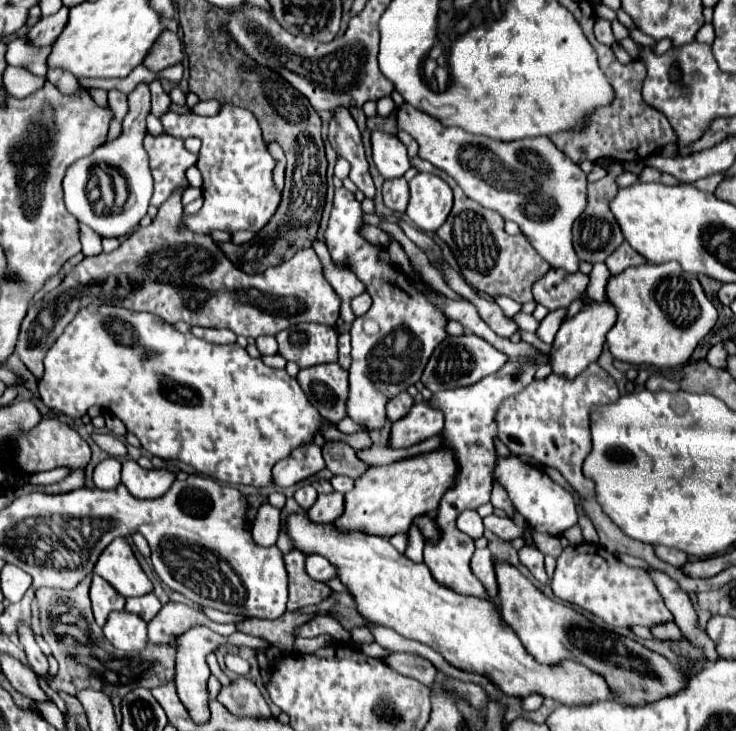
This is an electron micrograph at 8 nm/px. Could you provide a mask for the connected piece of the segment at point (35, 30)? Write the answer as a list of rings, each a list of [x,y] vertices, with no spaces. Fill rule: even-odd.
[[[63,6],[57,14],[51,14],[51,16],[45,16],[45,18],[41,18],[35,26],[31,26],[31,30],[29,30],[29,34],[27,34],[27,38],[29,38],[29,42],[31,44],[35,44],[35,46],[47,46],[47,44],[51,44],[51,42],[55,42],[55,38],[59,36],[59,32],[63,30],[63,24],[67,22],[67,12],[69,8],[67,6]]]

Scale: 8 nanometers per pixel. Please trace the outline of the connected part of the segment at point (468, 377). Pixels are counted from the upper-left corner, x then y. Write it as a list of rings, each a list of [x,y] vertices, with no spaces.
[[[463,334],[463,336],[449,336],[445,342],[441,342],[433,356],[429,358],[429,364],[421,376],[421,382],[431,390],[431,392],[439,392],[439,390],[447,390],[447,388],[457,388],[457,386],[471,386],[477,384],[479,380],[483,380],[489,374],[495,374],[499,368],[503,368],[503,364],[509,358],[499,352],[497,348],[493,348],[489,342],[485,342],[483,338],[475,336],[475,334]]]

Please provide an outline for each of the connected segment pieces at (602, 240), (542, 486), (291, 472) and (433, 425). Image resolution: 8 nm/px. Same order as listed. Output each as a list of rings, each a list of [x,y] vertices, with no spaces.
[[[619,162],[611,164],[605,178],[601,178],[599,182],[589,184],[589,204],[587,204],[585,212],[573,224],[573,248],[575,248],[577,256],[579,256],[579,260],[587,260],[591,264],[603,262],[623,242],[623,232],[621,232],[621,228],[619,228],[611,208],[609,208],[611,200],[615,198],[615,192],[619,190],[617,176],[621,176],[623,172],[625,172],[623,164],[619,164]]]
[[[511,454],[509,458],[501,458],[501,456],[497,458],[493,476],[503,484],[511,502],[525,516],[527,524],[533,530],[545,532],[551,536],[561,536],[567,528],[577,524],[577,512],[575,512],[575,502],[573,502],[571,494],[565,488],[561,488],[559,484],[553,484],[553,480],[545,474],[543,468],[525,464],[519,456]]]
[[[303,444],[293,450],[293,454],[273,468],[273,482],[275,486],[293,486],[305,478],[315,476],[317,472],[325,470],[323,450],[317,444]]]
[[[427,402],[413,404],[411,412],[393,422],[389,432],[389,448],[409,448],[443,430],[443,414],[433,410]]]

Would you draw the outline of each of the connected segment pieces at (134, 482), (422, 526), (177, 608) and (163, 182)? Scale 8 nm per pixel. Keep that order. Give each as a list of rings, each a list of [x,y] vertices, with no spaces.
[[[125,460],[123,462],[121,482],[127,486],[127,490],[133,496],[157,498],[171,488],[173,480],[175,480],[175,474],[169,472],[167,468],[145,470],[135,460]]]
[[[419,516],[419,518],[415,520],[415,524],[417,524],[419,530],[423,532],[425,540],[437,540],[437,538],[439,538],[439,530],[437,530],[437,524],[435,524],[433,518],[429,518],[429,516]]]
[[[169,600],[157,612],[157,616],[149,622],[149,642],[153,642],[153,644],[171,644],[173,642],[171,638],[175,634],[183,634],[189,628],[199,626],[199,624],[203,624],[203,626],[207,626],[213,632],[223,634],[223,636],[229,636],[229,634],[235,632],[235,624],[217,624],[217,622],[209,620],[203,612],[199,612],[191,606]]]
[[[145,134],[143,146],[149,154],[151,162],[151,174],[155,180],[155,192],[151,198],[151,206],[159,208],[163,202],[169,200],[169,196],[177,190],[187,186],[187,168],[197,162],[197,156],[187,152],[181,138],[163,134],[163,136],[151,136]]]

